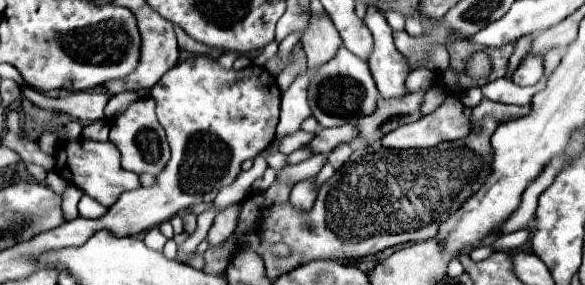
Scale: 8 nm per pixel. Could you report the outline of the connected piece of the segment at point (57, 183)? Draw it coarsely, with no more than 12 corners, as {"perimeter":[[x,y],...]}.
{"perimeter":[[49,171],[45,181],[57,195],[71,185],[57,171]]}

